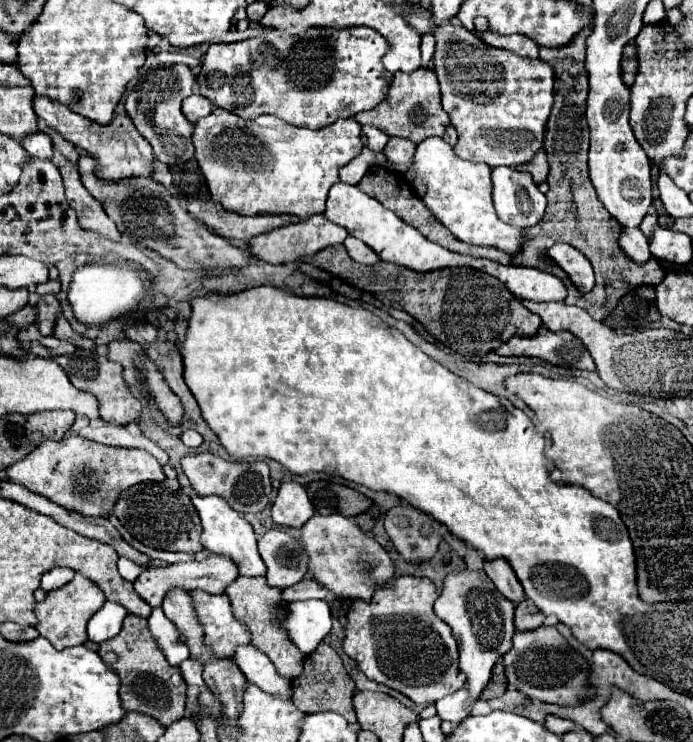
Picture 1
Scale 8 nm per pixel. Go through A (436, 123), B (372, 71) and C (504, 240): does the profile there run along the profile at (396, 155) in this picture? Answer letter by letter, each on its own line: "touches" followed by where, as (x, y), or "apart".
A: touches (404, 137)
B: apart
C: touches (411, 161)

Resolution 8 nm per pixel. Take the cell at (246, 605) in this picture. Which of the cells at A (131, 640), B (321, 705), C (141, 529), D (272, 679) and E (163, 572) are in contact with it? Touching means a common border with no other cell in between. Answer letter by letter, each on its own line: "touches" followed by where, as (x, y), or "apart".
A: apart
B: touches (302, 668)
C: apart
D: touches (270, 661)
E: touches (230, 583)

